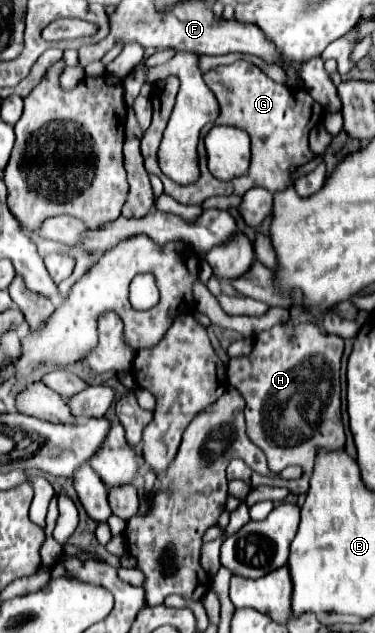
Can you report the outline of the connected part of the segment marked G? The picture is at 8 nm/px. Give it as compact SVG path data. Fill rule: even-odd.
M236 61L232 65L218 65L216 69L212 69L204 75L204 83L208 85L208 89L216 95L216 99L220 103L220 115L214 121L214 125L232 125L232 127L238 127L250 135L250 153L252 153L250 167L248 167L246 175L230 179L230 181L220 181L220 179L212 177L208 173L208 169L204 167L202 177L188 187L182 187L182 185L170 181L164 173L160 173L156 153L158 153L162 133L166 129L166 123L168 123L172 107L174 107L178 87L180 87L180 81L176 77L170 77L164 81L164 89L160 95L158 119L152 119L150 129L142 137L142 155L146 161L146 171L152 175L158 175L164 183L164 193L170 195L172 199L176 199L178 203L202 205L208 197L244 195L252 187L262 187L262 189L268 189L270 193L276 193L290 185L290 167L292 165L302 167L318 157L316 153L312 153L312 149L308 145L308 133L314 125L318 125L322 121L320 119L322 107L320 105L316 107L316 101L310 97L308 91L296 89L296 93L294 93L286 85L274 83L258 67L254 67L246 61Z

